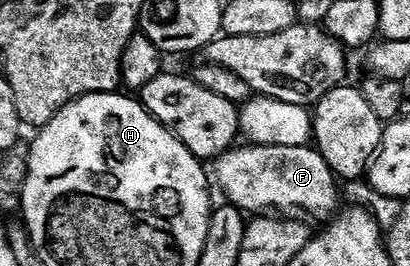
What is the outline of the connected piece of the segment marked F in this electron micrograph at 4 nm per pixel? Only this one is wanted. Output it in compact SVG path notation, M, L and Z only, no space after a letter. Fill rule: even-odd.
M309 144L244 145L234 145L215 160L217 182L225 193L224 201L228 205L238 206L242 212L280 212L285 216L301 215L324 220L334 217L338 209L339 182L316 148Z

